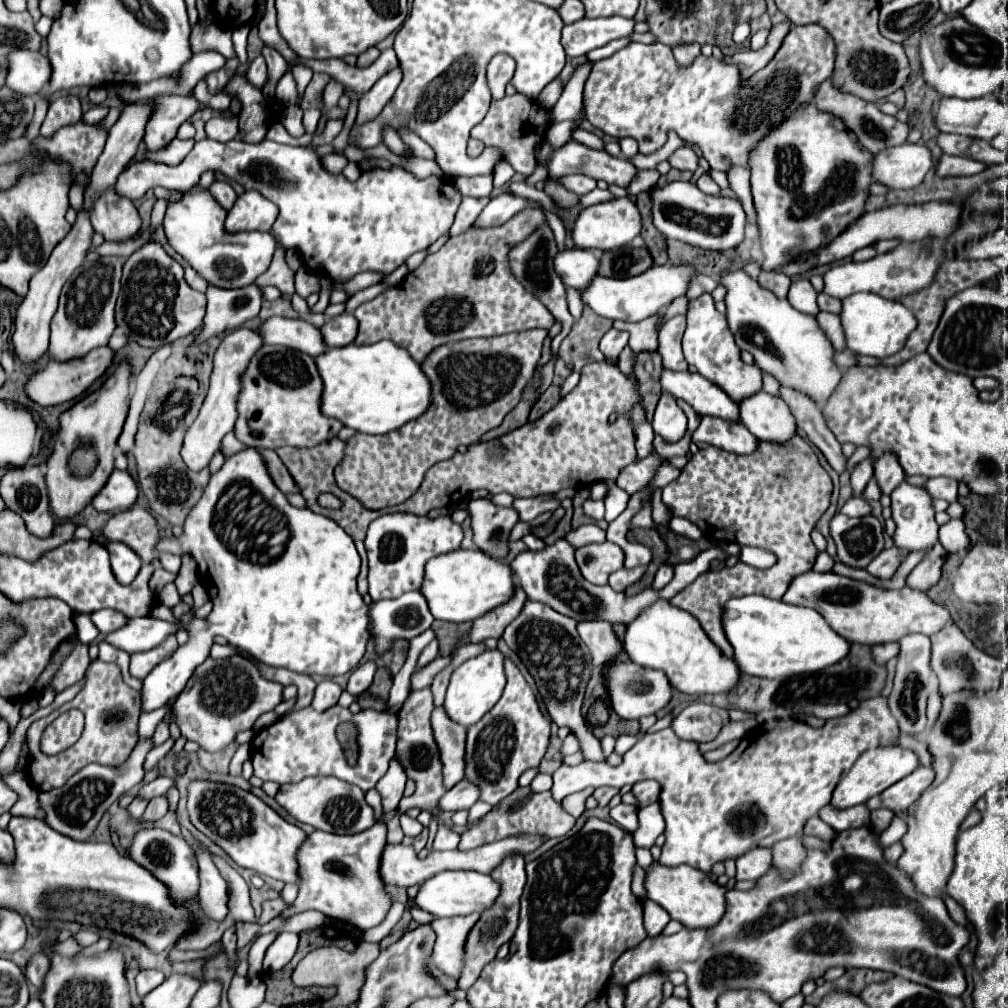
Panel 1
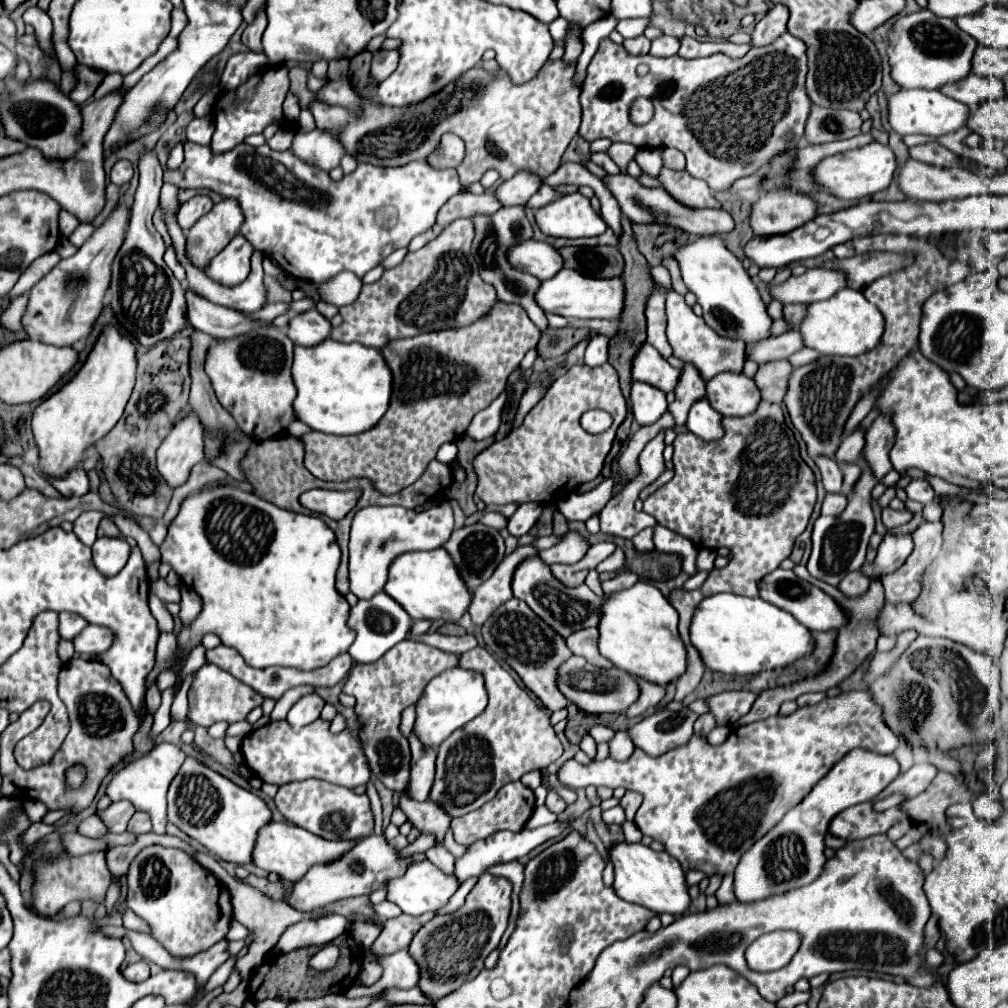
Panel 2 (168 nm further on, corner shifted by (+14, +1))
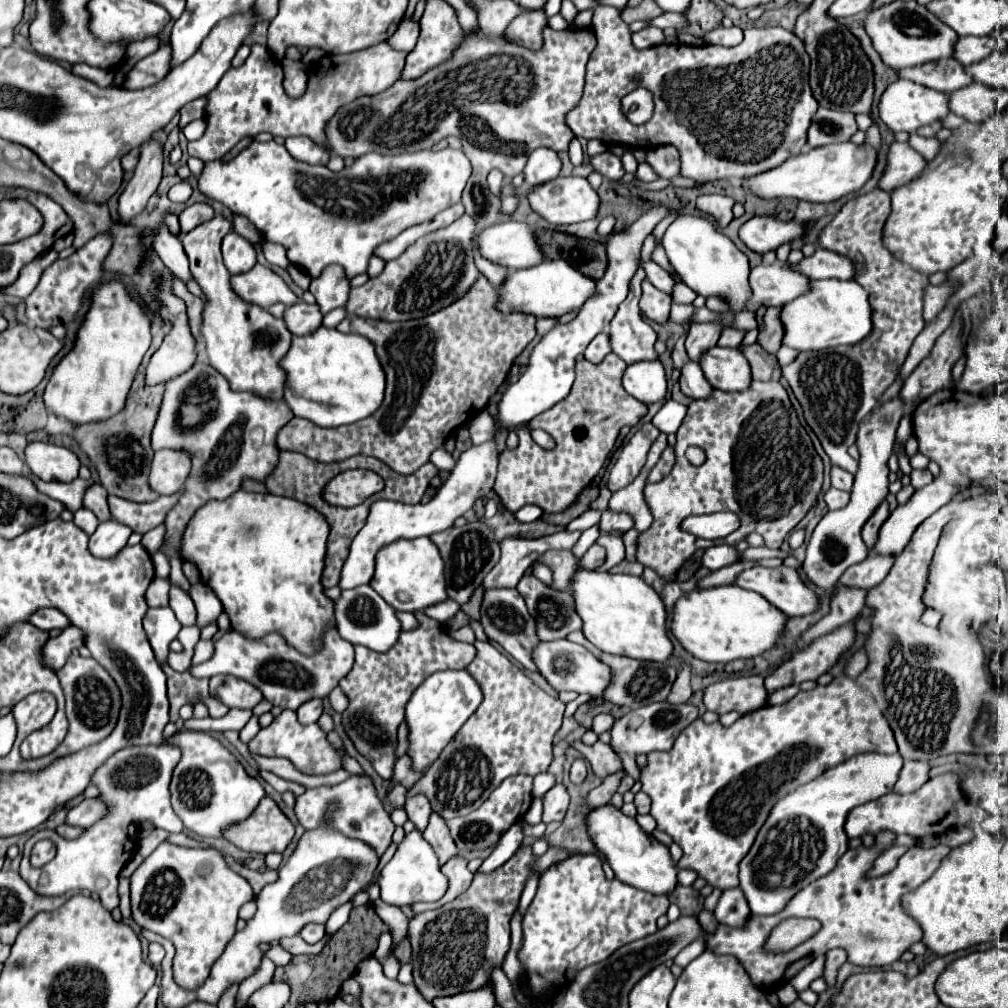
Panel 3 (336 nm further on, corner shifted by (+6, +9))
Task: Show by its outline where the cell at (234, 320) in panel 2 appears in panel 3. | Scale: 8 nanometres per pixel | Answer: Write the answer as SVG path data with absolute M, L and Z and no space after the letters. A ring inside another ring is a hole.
M162 224L156 228L156 252L162 258L162 262L172 270L174 276L178 276L178 280L182 280L184 284L194 282L194 276L190 276L190 268L188 268L188 256L182 248L182 242L178 236L172 236L168 232L168 226Z

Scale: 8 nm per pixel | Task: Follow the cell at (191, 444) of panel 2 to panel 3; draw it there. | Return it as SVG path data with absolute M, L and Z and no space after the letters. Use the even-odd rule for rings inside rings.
M162 448L154 454L150 468L150 486L158 494L174 494L182 490L190 474L190 454L182 450Z

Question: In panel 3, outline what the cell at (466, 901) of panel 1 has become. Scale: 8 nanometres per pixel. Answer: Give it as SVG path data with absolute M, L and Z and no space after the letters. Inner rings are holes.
M414 830L398 844L394 858L380 870L380 898L394 906L414 904L414 902L436 902L446 894L448 880L440 870L438 856L434 856L430 844L422 838L422 832Z

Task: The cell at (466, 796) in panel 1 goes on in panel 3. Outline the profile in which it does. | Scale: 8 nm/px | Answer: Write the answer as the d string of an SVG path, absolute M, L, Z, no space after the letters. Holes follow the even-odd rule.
M436 812L430 814L428 826L426 826L426 830L422 832L422 836L424 836L424 840L430 842L430 846L432 846L434 852L438 854L440 864L448 862L448 860L458 852L458 850L456 850L456 844L454 844L454 840L452 840L452 836L450 836L448 824L446 824Z

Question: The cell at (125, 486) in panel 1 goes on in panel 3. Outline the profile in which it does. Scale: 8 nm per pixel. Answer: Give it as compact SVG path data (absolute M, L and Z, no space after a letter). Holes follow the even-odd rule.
M30 442L24 454L30 472L42 480L72 482L78 478L80 460L68 448L46 442Z

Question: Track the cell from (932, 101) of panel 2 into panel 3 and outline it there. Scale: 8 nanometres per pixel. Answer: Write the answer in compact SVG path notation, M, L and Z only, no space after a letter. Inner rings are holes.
M896 80L892 82L886 92L882 94L880 100L880 118L894 130L894 132L916 132L918 128L932 124L932 122L942 122L950 114L948 106L948 94L926 88L922 84L914 84L910 80Z

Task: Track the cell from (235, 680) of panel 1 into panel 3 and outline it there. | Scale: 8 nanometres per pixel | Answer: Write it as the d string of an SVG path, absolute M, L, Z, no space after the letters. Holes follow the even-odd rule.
M212 676L210 678L210 692L226 704L228 708L248 708L252 710L264 696L246 680L238 680L234 676Z

